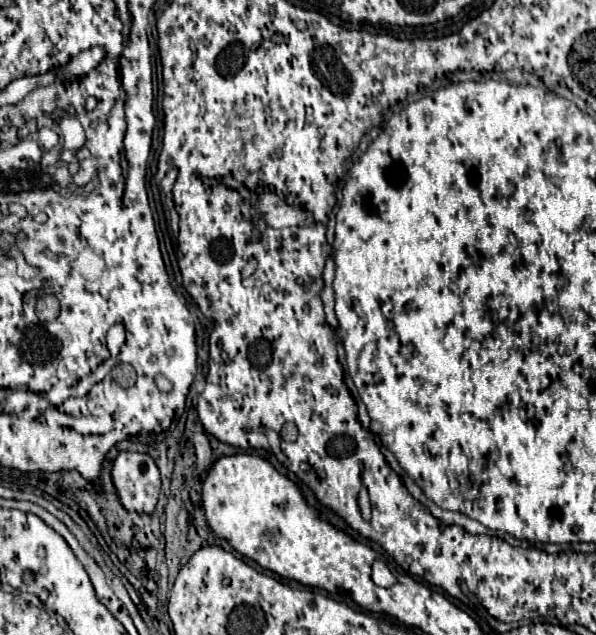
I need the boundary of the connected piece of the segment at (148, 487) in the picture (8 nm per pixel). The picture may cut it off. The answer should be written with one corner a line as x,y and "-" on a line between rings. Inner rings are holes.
120,452
112,466
112,480
126,510
154,512
160,496
160,472
148,454

